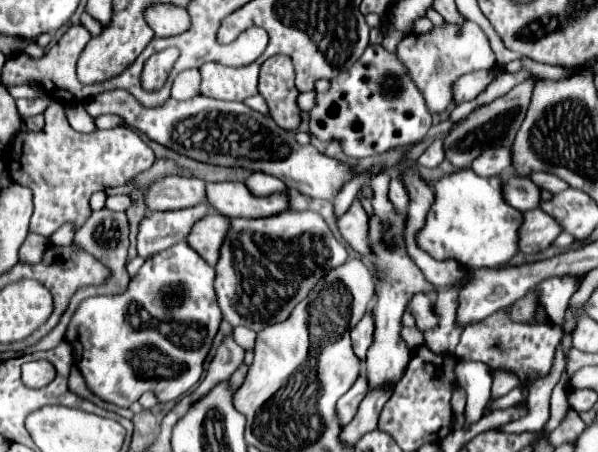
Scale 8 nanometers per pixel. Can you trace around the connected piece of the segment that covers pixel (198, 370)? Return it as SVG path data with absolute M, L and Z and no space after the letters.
M186 241L150 257L120 297L90 297L80 303L66 333L74 349L74 361L86 379L88 389L102 401L130 407L146 391L156 393L160 403L174 401L188 393L202 377L204 359L218 333L222 311L214 291L216 271Z

